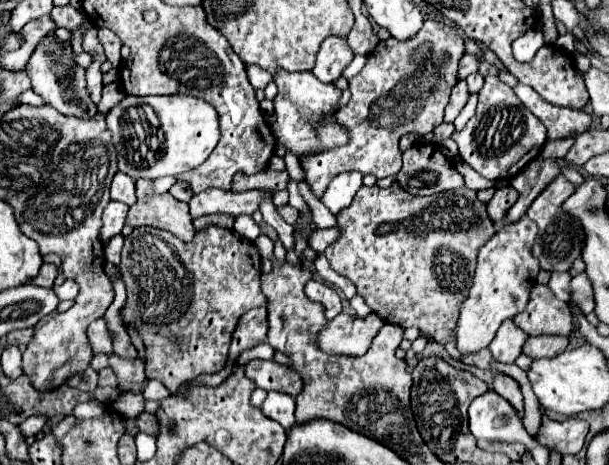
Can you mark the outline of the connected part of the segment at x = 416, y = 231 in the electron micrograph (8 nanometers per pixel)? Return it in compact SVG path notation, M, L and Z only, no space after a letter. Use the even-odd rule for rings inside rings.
M362 185L358 189L358 193L354 195L352 205L348 209L344 209L344 213L338 215L338 225L342 229L342 237L338 243L328 247L324 251L324 255L332 263L334 271L348 277L356 285L358 295L364 297L370 311L380 315L388 323L400 325L404 329L418 327L420 331L432 335L438 343L442 343L446 347L446 351L452 359L462 361L464 365L476 365L480 369L490 369L490 371L504 373L504 375L516 379L522 389L522 395L526 397L526 401L524 401L526 413L524 413L522 423L524 423L526 431L534 437L542 423L542 409L532 391L528 375L518 365L504 365L500 361L494 361L490 349L482 349L476 353L460 353L456 347L458 313L460 313L460 305L468 297L468 289L472 287L478 249L496 231L494 223L488 219L486 205L482 201L478 201L476 193L466 187L460 187L460 189L444 191L440 195L416 197L396 185L392 185L388 189L380 189L378 185L374 185L374 187Z

